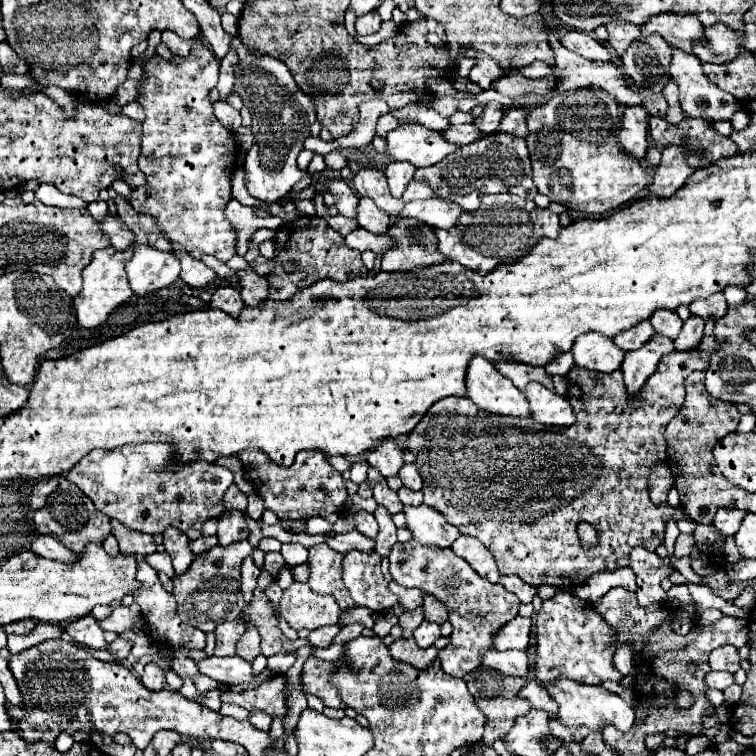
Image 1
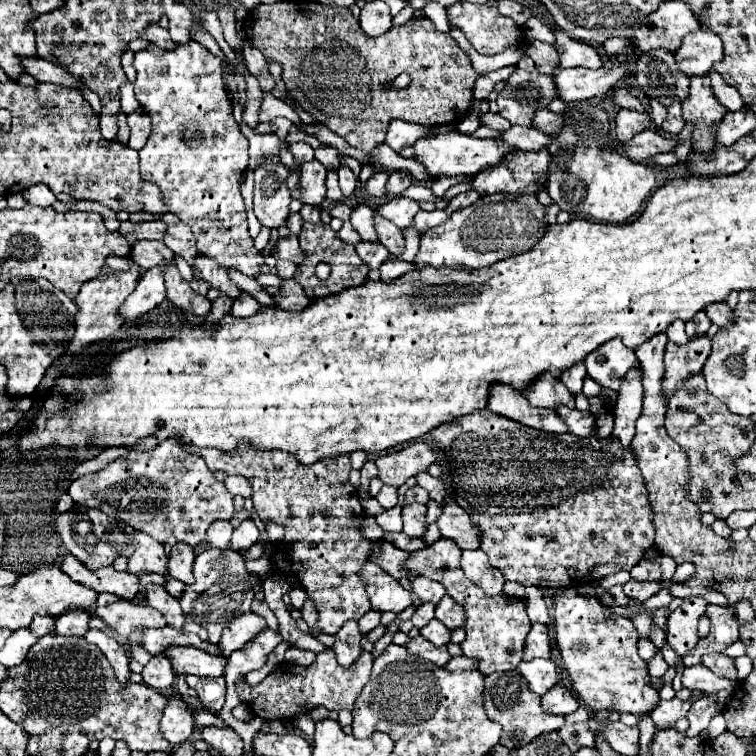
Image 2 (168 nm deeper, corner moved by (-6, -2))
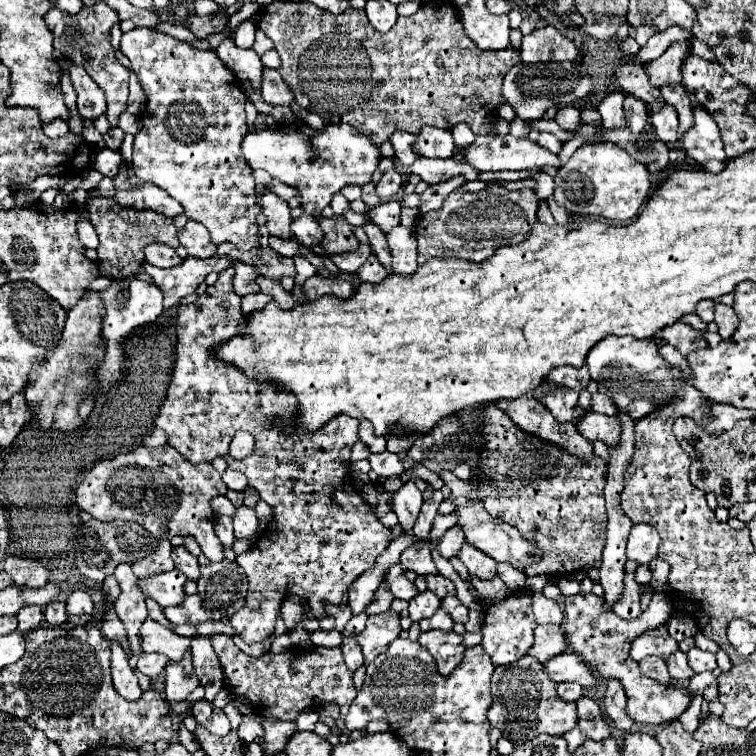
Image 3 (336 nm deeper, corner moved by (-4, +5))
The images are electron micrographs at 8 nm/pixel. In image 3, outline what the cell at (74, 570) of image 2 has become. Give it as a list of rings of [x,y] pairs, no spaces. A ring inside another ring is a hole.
[[[173,569],[167,573],[157,573],[145,579],[137,579],[139,589],[143,591],[145,597],[155,599],[159,605],[167,607],[167,605],[179,605],[185,597],[183,593],[183,583],[185,583],[185,575],[181,575],[181,571]]]

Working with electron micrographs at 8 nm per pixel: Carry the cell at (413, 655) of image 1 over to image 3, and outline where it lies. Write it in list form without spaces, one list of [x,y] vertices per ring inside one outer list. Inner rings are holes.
[[[427,631],[427,633],[421,633],[417,641],[435,657],[435,661],[447,661],[447,673],[443,675],[449,675],[449,671],[453,671],[463,659],[465,645],[461,635],[457,633]]]

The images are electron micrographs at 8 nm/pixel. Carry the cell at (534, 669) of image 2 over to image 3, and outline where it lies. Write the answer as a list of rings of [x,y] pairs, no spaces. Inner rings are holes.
[[[565,651],[561,655],[551,657],[543,663],[543,671],[549,675],[553,683],[565,683],[565,681],[577,681],[583,689],[591,689],[599,685],[599,679],[585,667],[585,663],[571,651]]]

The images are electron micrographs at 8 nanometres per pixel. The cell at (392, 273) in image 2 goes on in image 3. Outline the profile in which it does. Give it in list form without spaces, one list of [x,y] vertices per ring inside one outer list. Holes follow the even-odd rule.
[[[371,255],[365,265],[357,271],[361,281],[369,281],[369,283],[381,283],[389,273],[385,271],[385,267],[379,263],[379,259],[375,255]]]

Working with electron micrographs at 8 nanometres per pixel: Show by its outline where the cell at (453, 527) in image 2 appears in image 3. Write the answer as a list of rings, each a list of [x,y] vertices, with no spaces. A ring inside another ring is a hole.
[[[471,501],[471,503],[467,503],[465,507],[457,507],[453,513],[457,515],[457,525],[459,525],[459,527],[463,529],[463,533],[465,533],[465,541],[467,541],[469,545],[473,545],[475,549],[483,551],[485,555],[493,557],[495,561],[499,561],[499,563],[505,561],[505,563],[511,563],[515,569],[523,569],[523,567],[527,567],[529,563],[533,563],[533,561],[539,559],[539,555],[531,557],[533,549],[537,549],[537,547],[535,547],[533,543],[525,541],[515,527],[507,527],[507,525],[499,527],[499,525],[495,523],[495,519],[483,509],[483,503],[481,503],[481,501]]]

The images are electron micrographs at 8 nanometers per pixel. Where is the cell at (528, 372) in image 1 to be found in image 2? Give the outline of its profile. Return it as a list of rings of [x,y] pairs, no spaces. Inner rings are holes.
[[[543,374],[537,382],[533,382],[527,388],[525,398],[531,402],[531,406],[539,408],[549,408],[549,410],[557,410],[559,406],[575,408],[575,396],[553,374]]]

